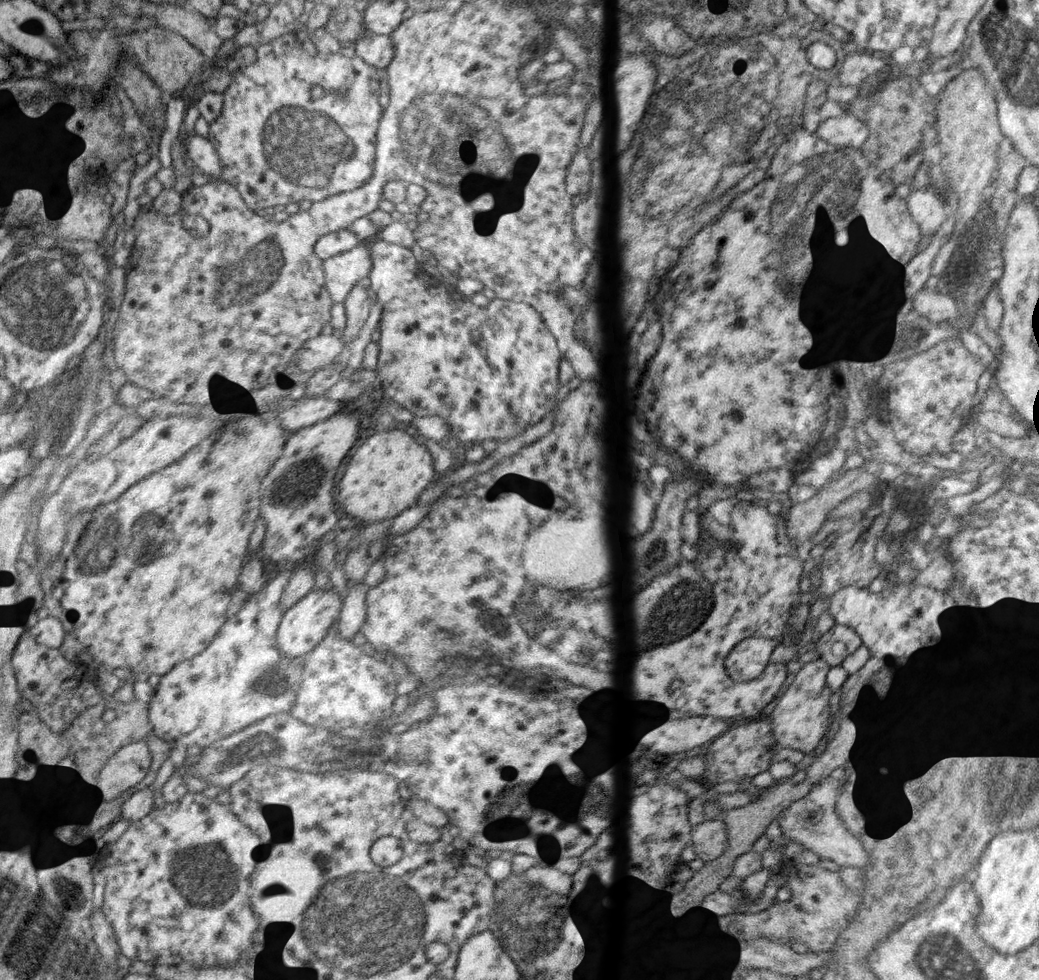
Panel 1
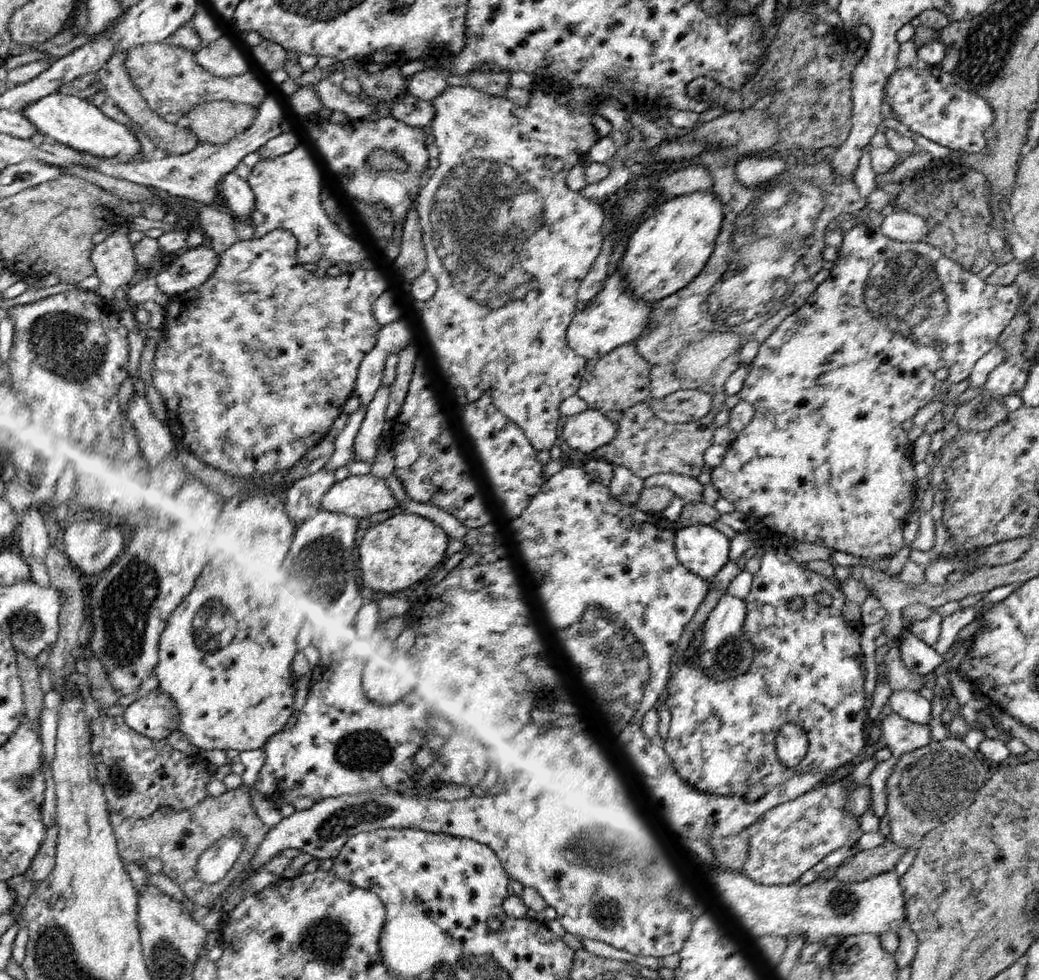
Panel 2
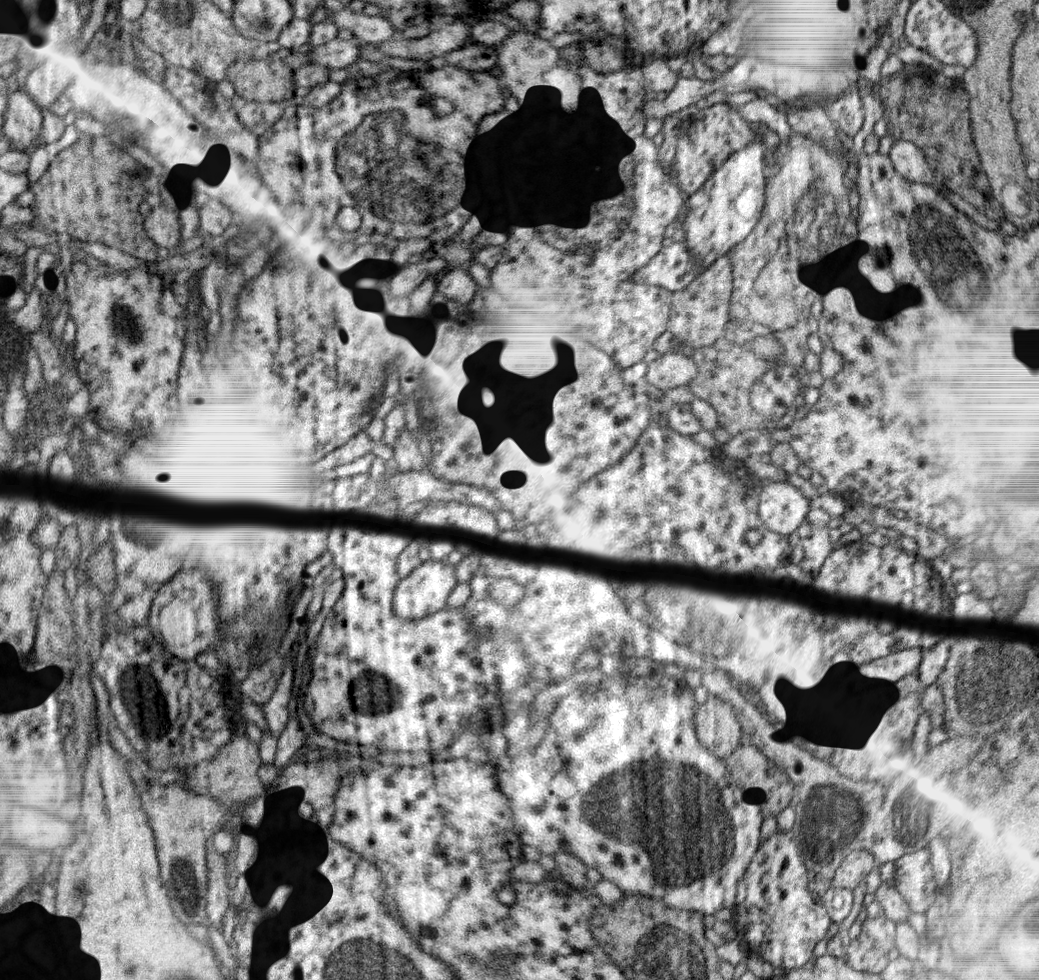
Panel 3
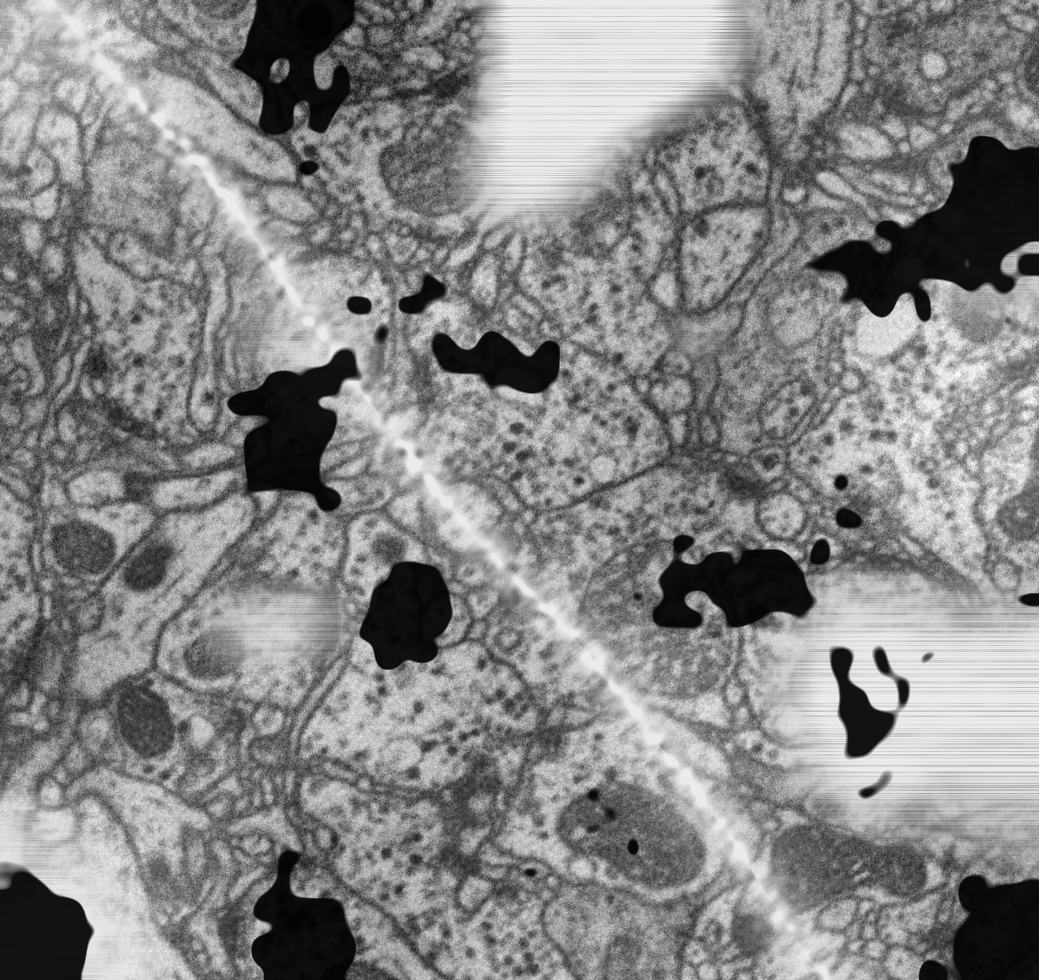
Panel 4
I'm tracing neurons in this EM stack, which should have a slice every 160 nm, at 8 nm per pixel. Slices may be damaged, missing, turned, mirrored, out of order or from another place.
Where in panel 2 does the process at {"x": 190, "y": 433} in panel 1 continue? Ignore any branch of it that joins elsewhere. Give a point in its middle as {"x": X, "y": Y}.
{"x": 130, "y": 612}

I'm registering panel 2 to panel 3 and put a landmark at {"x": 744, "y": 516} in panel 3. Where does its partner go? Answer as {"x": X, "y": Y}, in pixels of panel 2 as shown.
{"x": 665, "y": 554}

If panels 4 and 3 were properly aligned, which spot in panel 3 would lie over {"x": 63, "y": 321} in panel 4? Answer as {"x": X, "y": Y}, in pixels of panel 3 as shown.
{"x": 47, "y": 322}

